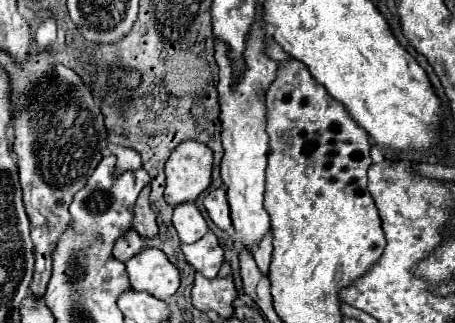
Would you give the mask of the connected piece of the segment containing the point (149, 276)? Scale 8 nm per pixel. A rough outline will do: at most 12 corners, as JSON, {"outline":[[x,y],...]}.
{"outline":[[156,247],[128,259],[134,291],[168,299],[178,269]]}

